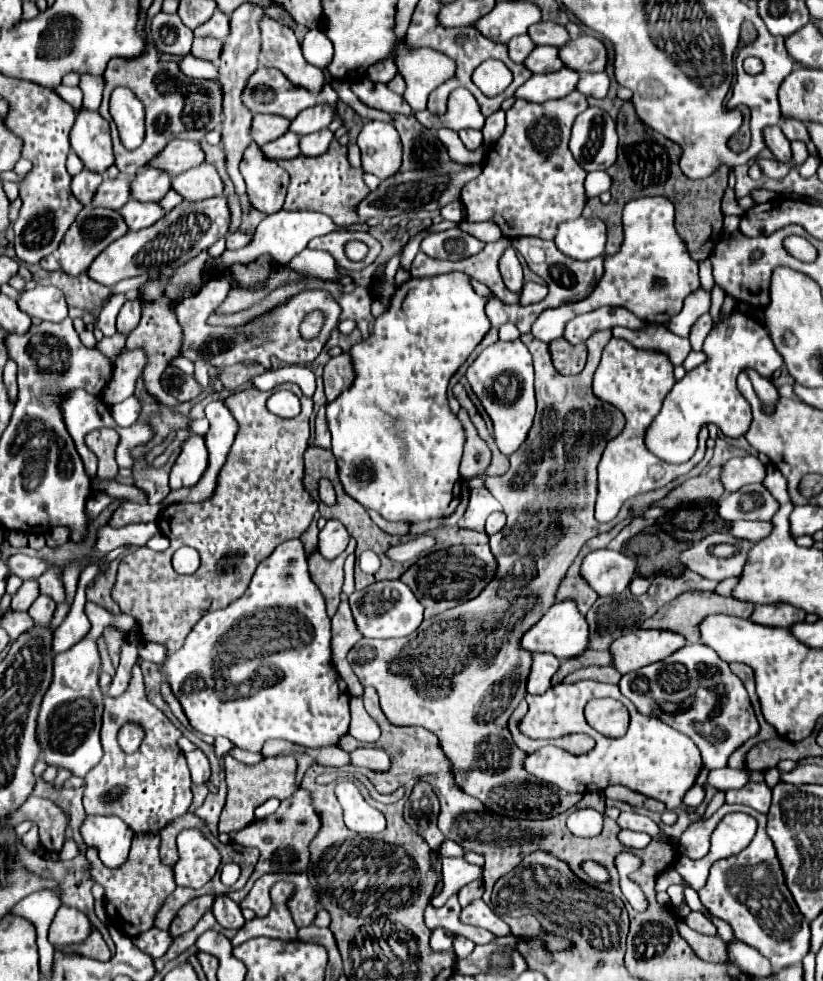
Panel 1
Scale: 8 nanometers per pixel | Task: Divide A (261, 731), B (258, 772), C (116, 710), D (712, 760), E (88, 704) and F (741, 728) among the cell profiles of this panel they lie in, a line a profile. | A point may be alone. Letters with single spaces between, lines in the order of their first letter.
A
B
C
D F
E

